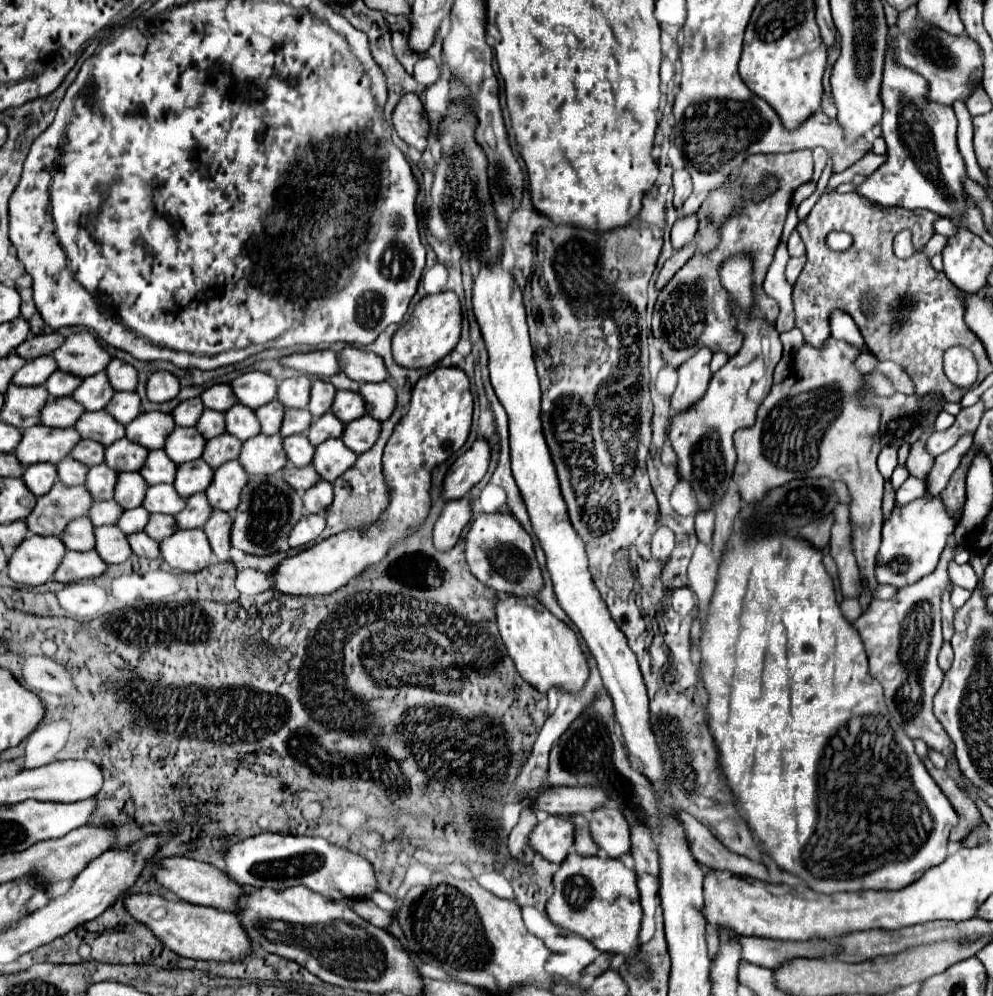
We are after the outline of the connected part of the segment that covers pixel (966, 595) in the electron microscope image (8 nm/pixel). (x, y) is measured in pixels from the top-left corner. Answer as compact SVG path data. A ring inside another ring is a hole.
M955 586L953 593L951 593L951 603L953 603L955 608L959 609L965 605L967 599L969 599L971 595L972 593L970 591Z

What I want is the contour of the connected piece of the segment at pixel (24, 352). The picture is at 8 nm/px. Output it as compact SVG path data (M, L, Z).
M51 333L51 335L37 335L37 337L29 337L23 345L19 345L17 355L23 357L25 361L37 359L41 355L51 355L53 351L57 351L63 345L65 337L59 333Z

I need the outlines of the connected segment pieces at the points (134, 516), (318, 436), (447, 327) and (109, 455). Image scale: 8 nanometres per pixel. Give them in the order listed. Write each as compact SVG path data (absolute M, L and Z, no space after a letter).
M135 507L135 509L129 509L123 513L123 517L119 519L119 529L125 533L125 535L131 535L131 533L139 533L145 529L145 525L149 523L149 511L143 509L143 507Z
M325 413L323 417L317 417L311 423L311 429L307 433L307 439L311 441L311 445L321 445L323 441L327 441L329 437L341 437L345 431L345 423L339 421L333 413Z
M441 291L435 295L425 295L415 305L415 319L403 325L393 337L393 357L403 367L421 369L431 367L449 355L461 337L461 303L453 291Z
M119 439L105 449L105 463L117 471L141 471L147 459L147 449L129 439Z

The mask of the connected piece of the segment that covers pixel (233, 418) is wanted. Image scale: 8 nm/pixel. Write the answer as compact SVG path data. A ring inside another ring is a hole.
M239 403L239 405L231 407L225 415L227 415L227 433L239 437L241 441L247 441L261 433L255 411L249 409L247 405Z

